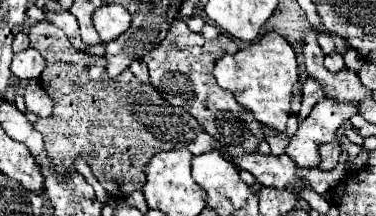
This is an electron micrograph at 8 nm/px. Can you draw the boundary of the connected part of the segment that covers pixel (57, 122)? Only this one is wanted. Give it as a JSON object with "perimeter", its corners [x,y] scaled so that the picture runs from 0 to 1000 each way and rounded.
{"perimeter":[[[122,97],[90,106],[80,125],[69,116],[64,153],[74,153],[74,171],[80,171],[80,218],[101,227],[128,292],[160,292],[160,366],[117,366],[117,356],[106,366],[144,477],[144,514],[128,551],[101,551],[90,569],[90,588],[117,625],[117,681],[122,681],[128,718],[138,727],[144,773],[160,819],[176,792],[197,782],[197,727],[218,727],[239,764],[250,819],[271,847],[271,866],[298,912],[330,921],[351,884],[378,875],[378,838],[388,838],[383,782],[410,708],[431,708],[431,699],[452,699],[452,690],[500,690],[511,718],[532,718],[532,708],[548,708],[564,690],[585,690],[580,653],[569,634],[548,625],[548,606],[527,579],[527,560],[505,523],[457,495],[447,468],[431,458],[431,440],[404,394],[372,384],[351,347],[346,319],[324,329],[303,366],[287,366],[282,356],[282,282],[271,264],[197,227],[186,208],[181,171],[165,153],[165,134],[133,116]]]}

